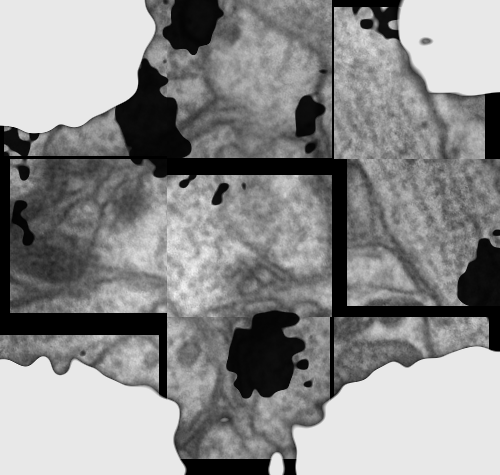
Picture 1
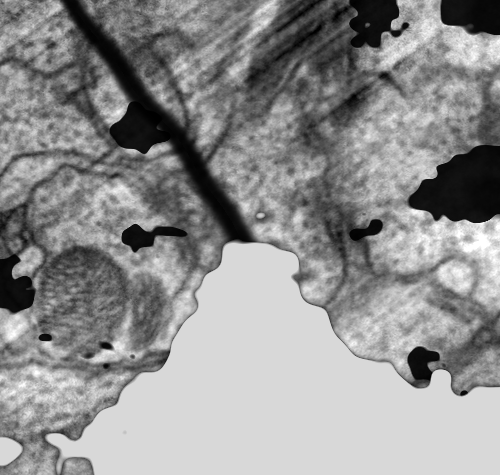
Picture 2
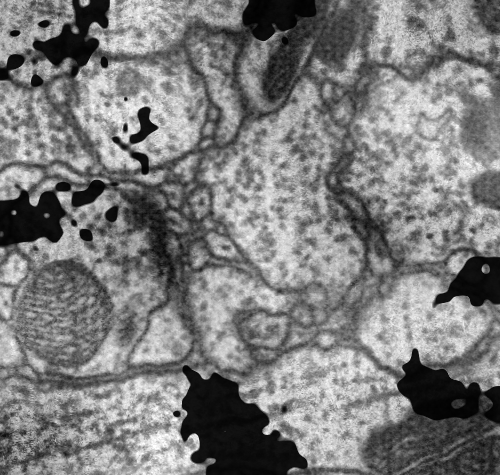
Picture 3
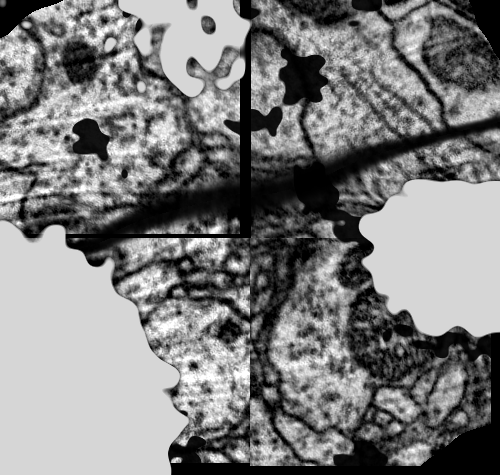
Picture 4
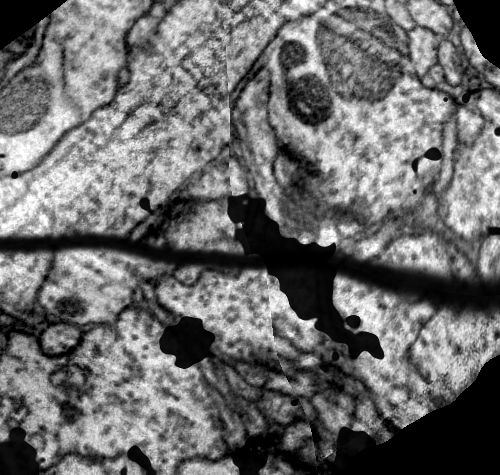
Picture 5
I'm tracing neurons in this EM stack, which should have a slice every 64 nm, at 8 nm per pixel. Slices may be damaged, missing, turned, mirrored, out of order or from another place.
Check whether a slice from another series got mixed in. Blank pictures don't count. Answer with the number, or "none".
none

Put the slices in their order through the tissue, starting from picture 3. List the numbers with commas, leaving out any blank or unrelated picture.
3, 2, 4, 1, 5

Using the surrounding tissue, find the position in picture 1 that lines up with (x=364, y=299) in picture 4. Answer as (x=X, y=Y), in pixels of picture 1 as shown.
(x=347, y=348)

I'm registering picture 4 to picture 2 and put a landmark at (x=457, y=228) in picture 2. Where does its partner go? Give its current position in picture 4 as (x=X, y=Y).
(x=123, y=82)

